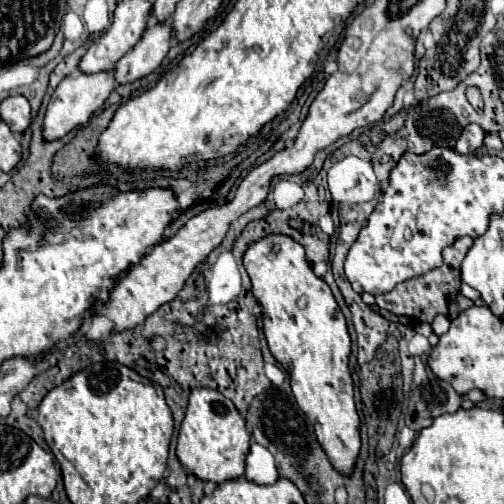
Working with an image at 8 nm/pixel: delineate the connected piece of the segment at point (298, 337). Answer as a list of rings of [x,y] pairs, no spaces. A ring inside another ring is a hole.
[[[269,234],[249,244],[243,254],[243,266],[251,278],[251,292],[263,306],[263,334],[267,338],[271,354],[289,372],[295,400],[313,422],[317,440],[321,442],[333,466],[341,474],[351,474],[361,448],[359,416],[353,400],[353,380],[347,366],[351,354],[351,338],[347,332],[345,316],[339,310],[331,288],[325,284],[323,278],[315,276],[311,264],[305,258],[305,248],[287,234]]]

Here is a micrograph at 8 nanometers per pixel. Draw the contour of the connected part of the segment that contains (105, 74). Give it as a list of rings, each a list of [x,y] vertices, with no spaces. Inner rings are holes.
[[[103,70],[103,72],[95,72],[95,74],[77,72],[75,76],[73,74],[65,76],[59,82],[59,86],[55,88],[55,92],[51,96],[51,102],[47,106],[43,136],[47,140],[57,140],[57,138],[63,138],[65,134],[69,134],[73,128],[85,126],[89,122],[91,114],[105,104],[105,100],[115,90],[115,86],[117,86],[117,80],[115,80],[113,70]]]

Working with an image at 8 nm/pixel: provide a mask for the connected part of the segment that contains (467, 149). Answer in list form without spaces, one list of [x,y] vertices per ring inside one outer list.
[[[467,124],[457,138],[455,150],[461,154],[471,154],[483,144],[483,138],[485,138],[485,132],[477,124]]]

